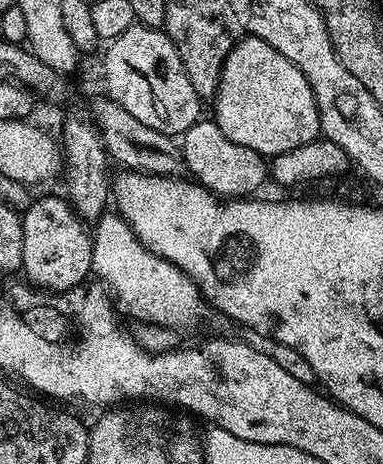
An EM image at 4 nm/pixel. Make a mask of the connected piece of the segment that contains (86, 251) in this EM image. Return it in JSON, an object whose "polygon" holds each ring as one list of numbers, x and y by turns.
{"polygon":[[43,195,40,199,32,198,21,216,23,222,23,266,21,271,22,274,27,274,24,275,26,282,54,293,78,287,92,274,92,232,66,198,59,196,58,199,55,195]]}

